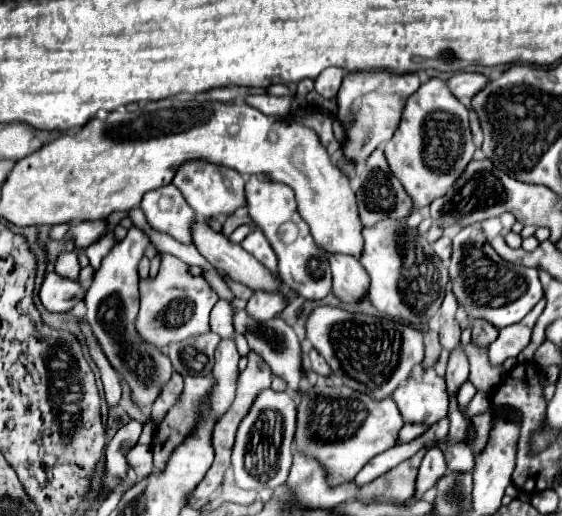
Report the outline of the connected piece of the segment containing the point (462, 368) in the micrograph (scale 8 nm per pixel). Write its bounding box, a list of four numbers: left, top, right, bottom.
[446,351,468,397]

